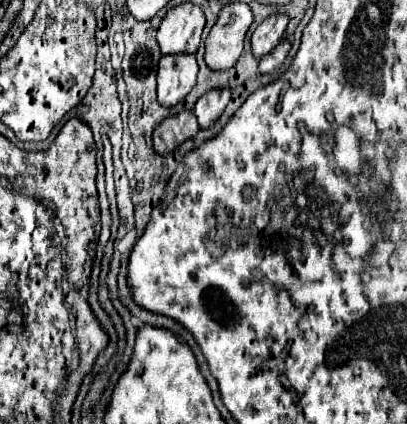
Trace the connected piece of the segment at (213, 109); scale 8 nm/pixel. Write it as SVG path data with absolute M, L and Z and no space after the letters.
M207 92L207 96L201 96L193 108L199 128L211 128L215 120L223 114L225 106L229 104L229 98L231 92Z

